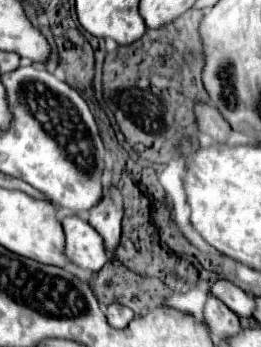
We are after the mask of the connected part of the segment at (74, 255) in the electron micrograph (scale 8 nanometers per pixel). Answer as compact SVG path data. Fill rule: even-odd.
M78 214L64 216L62 226L66 234L66 256L76 266L98 272L108 262L106 248L102 246L98 232Z

